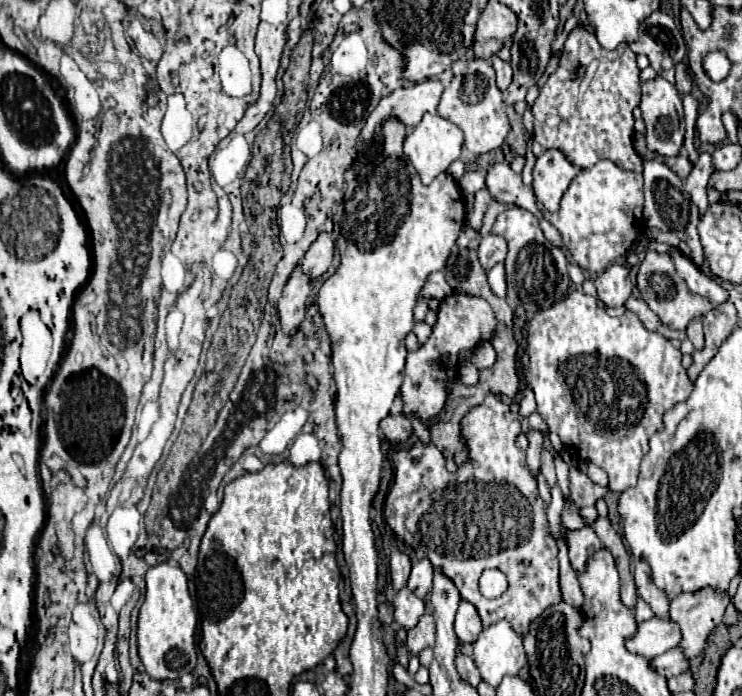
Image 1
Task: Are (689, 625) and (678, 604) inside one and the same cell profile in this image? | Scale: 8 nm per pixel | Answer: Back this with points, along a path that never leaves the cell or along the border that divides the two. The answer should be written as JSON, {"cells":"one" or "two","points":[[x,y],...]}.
{"cells":"one","points":[[683,615]]}

